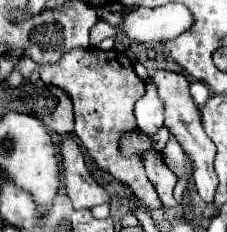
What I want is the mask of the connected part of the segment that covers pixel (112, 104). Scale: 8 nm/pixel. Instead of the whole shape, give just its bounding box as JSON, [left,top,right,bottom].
[40,49,162,209]

